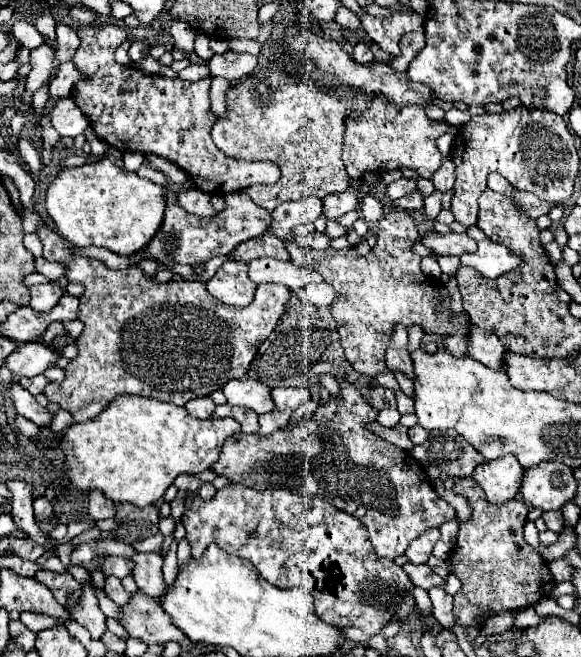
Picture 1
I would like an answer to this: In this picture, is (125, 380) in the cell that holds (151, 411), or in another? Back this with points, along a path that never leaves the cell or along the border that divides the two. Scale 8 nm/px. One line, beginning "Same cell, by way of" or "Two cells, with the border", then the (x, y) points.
Two cells, with the border (75, 423), (93, 420), (98, 414), (109, 408), (109, 405), (121, 395), (146, 397), (147, 399), (171, 402), (176, 406), (184, 407)

